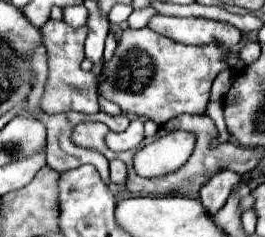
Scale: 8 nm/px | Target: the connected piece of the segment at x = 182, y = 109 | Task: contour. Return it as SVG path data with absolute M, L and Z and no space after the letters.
M126 29L114 57L102 69L98 93L122 107L126 113L148 117L158 125L182 115L202 115L210 101L210 87L214 79L228 69L222 59L222 49L216 45L196 47L162 37L152 29Z

